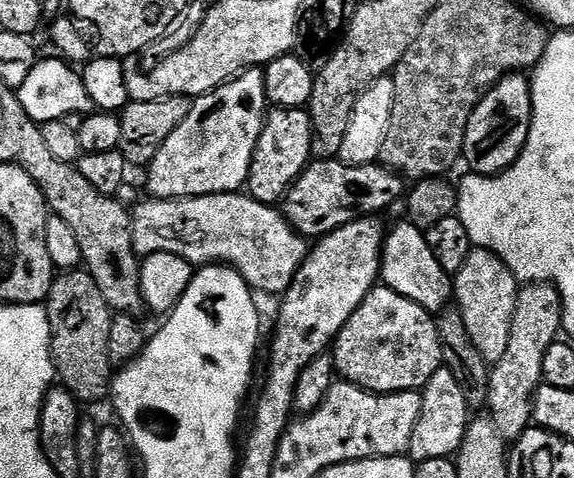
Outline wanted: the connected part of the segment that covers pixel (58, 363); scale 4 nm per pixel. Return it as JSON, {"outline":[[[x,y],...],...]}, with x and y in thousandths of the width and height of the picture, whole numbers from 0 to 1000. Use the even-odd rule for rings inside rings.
{"outline":[[[129,565],[125,569],[106,569],[98,579],[82,621],[85,646],[85,680],[89,682],[89,724],[92,736],[92,776],[98,793],[129,828],[143,847],[169,845],[174,837],[188,839],[197,810],[200,785],[199,755],[190,749],[186,715],[193,701],[193,674],[200,659],[190,642],[186,623],[166,598],[166,582],[159,582],[153,567]]]}

